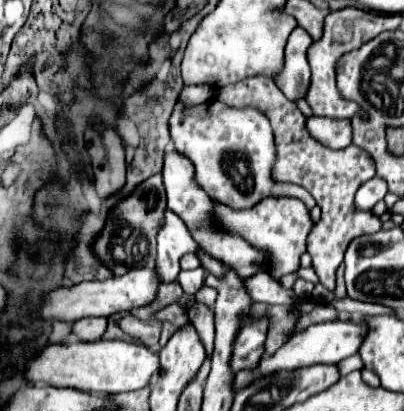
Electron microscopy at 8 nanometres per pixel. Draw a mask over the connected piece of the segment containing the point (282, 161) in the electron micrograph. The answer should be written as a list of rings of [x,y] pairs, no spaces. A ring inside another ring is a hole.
[[[250,76],[242,82],[228,84],[216,90],[216,98],[228,106],[256,106],[262,110],[274,132],[274,144],[276,144],[276,162],[272,168],[272,180],[274,182],[290,182],[306,188],[316,204],[322,210],[322,218],[318,226],[312,228],[308,234],[308,252],[312,256],[312,266],[316,274],[320,276],[320,284],[324,284],[328,290],[336,288],[336,270],[344,260],[344,252],[348,244],[362,234],[372,234],[382,228],[382,222],[372,212],[362,212],[354,206],[354,194],[356,190],[376,176],[376,168],[372,162],[372,156],[358,146],[350,144],[344,150],[328,150],[324,144],[320,144],[316,138],[310,136],[306,130],[306,118],[298,110],[294,102],[284,98],[276,84],[268,76]]]

